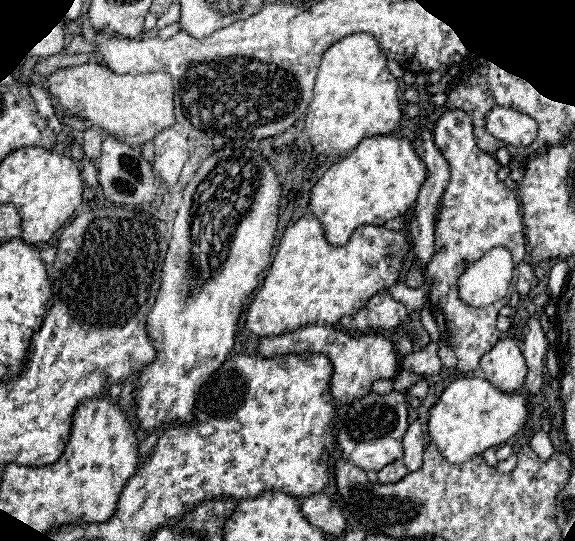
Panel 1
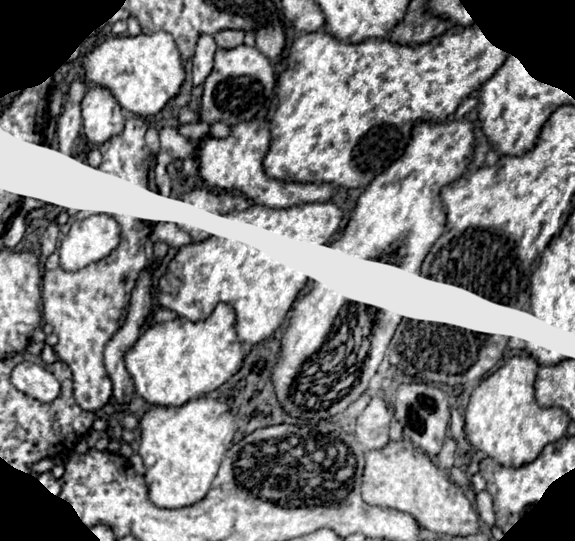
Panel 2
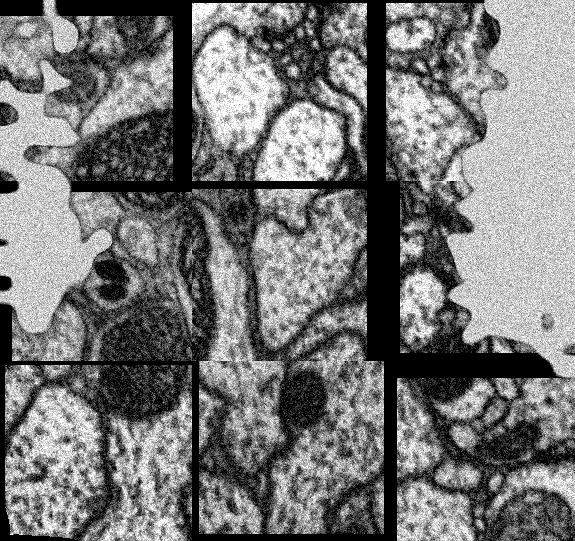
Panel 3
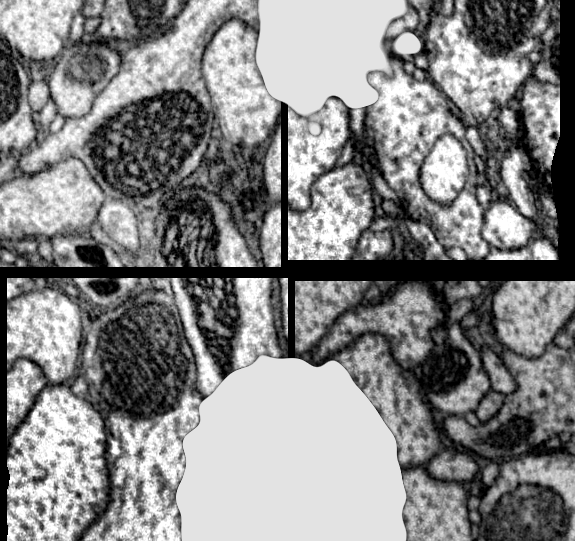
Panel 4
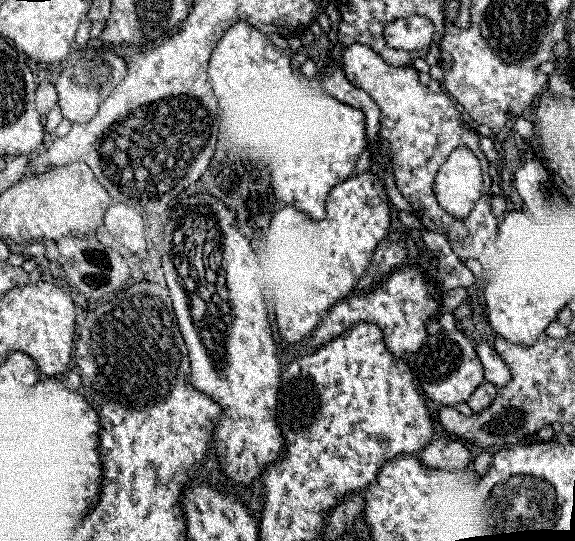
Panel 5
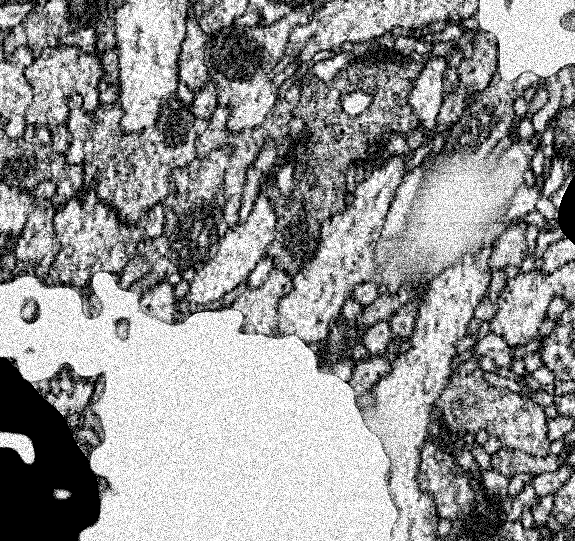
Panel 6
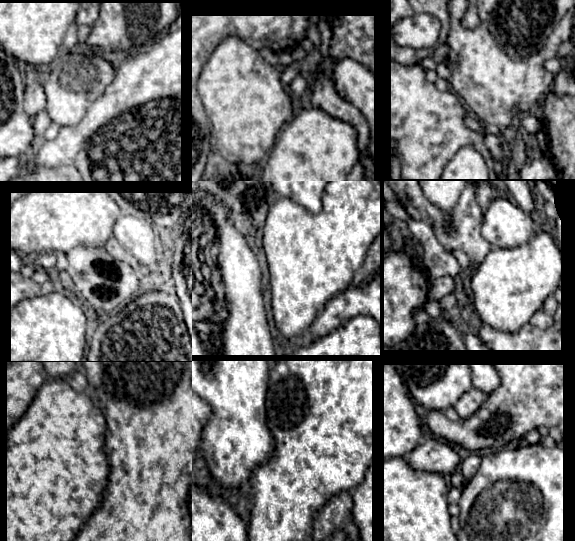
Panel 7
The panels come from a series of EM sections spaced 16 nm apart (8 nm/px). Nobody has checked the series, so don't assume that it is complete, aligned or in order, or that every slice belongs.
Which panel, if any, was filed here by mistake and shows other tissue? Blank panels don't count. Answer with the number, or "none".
6

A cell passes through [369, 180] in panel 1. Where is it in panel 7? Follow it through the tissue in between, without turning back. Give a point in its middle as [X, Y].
[309, 165]

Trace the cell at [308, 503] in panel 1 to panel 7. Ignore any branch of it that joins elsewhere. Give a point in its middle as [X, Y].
[432, 456]

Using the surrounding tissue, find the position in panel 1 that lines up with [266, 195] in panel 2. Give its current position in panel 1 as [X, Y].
[324, 336]

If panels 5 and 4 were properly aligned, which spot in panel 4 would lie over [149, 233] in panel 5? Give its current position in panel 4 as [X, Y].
[142, 229]

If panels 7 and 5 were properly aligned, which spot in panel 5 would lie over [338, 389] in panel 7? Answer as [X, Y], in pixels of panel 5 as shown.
[350, 389]

